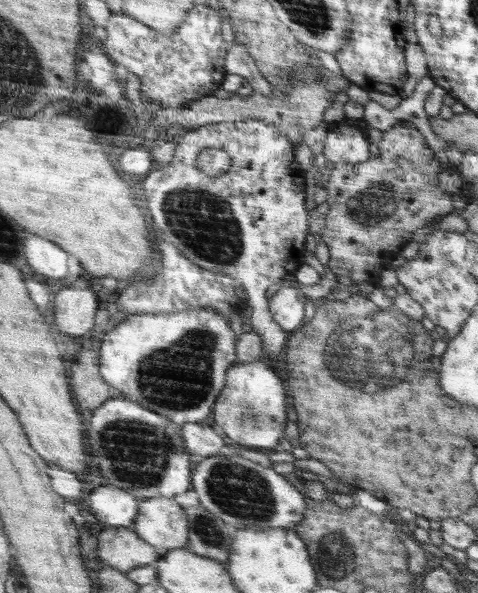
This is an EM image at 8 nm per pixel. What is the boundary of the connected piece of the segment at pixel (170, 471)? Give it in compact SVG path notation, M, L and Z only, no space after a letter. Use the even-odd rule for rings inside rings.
M110 399L102 404L90 419L90 431L88 431L88 443L94 451L94 463L98 465L102 477L120 487L126 489L134 498L144 500L152 497L174 497L174 493L184 493L190 489L190 455L184 451L185 443L182 438L182 427L176 425L170 418L162 417L146 407L140 407L134 401L128 399Z

